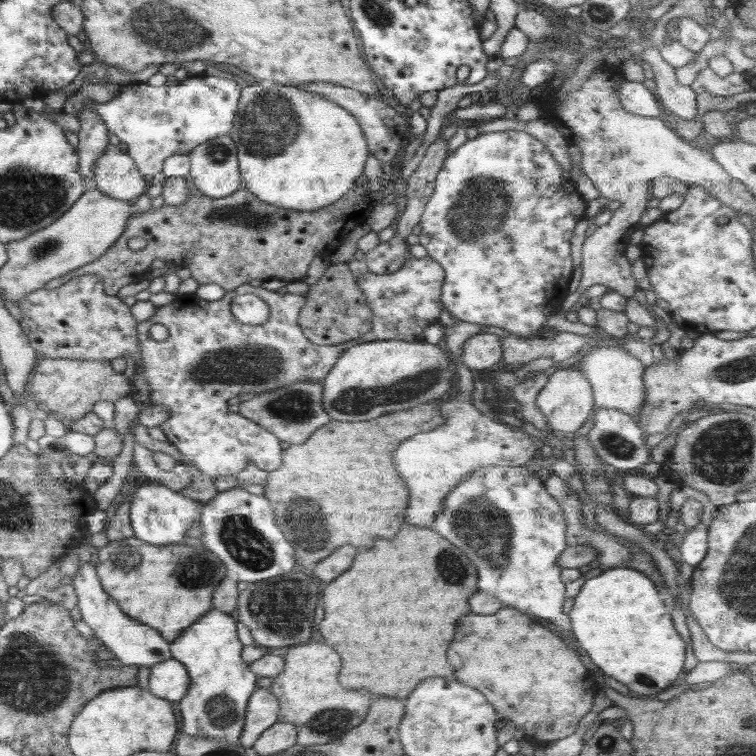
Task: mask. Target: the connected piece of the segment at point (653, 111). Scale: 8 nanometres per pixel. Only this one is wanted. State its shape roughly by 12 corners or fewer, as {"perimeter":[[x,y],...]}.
{"perimeter":[[625,79],[622,107],[641,117],[664,116],[661,101],[642,82]]}

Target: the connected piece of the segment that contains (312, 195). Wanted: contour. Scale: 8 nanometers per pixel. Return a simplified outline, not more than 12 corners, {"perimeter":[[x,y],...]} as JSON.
{"perimeter":[[262,80],[228,136],[243,187],[316,210],[363,175],[348,110]]}

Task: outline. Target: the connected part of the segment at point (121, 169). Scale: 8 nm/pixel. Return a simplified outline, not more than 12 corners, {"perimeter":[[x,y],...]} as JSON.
{"perimeter":[[109,144],[92,166],[94,188],[120,200],[147,191],[133,158]]}

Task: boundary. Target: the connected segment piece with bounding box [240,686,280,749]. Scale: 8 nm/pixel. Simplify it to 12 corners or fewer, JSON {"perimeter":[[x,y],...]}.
{"perimeter":[[269,689],[252,693],[240,744],[252,748],[278,721],[280,701]]}

